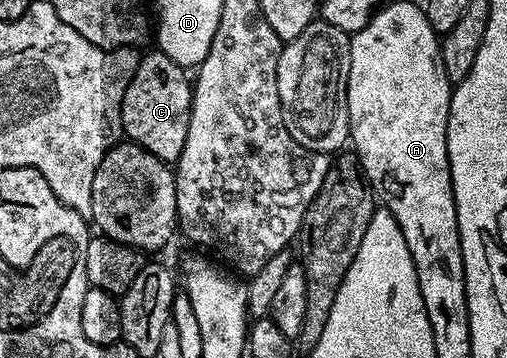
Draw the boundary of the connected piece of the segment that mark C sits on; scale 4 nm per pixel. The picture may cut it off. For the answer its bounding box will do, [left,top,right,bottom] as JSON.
[123,50,192,162]

